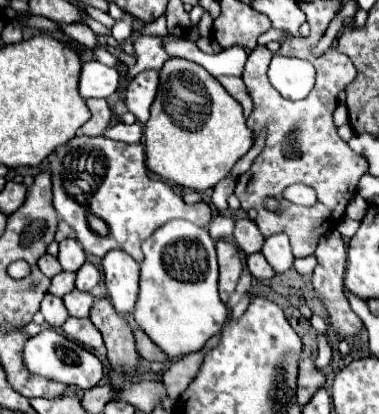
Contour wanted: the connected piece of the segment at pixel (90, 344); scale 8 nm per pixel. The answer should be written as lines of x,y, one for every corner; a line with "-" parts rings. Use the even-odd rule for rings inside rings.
70,317
64,325
62,325
62,331
68,339
88,347
88,349
100,349
104,345
102,341
102,335
100,331
94,327
94,323
90,319
76,319
76,317

